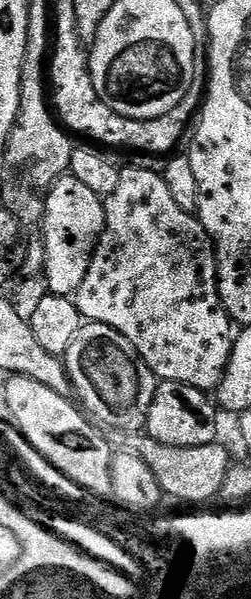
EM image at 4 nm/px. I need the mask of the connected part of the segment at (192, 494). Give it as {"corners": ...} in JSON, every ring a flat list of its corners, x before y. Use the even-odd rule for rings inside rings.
{"corners":[[141,436,135,452,155,474,159,488,166,499,178,498,181,502,209,502,216,499,223,488,223,476,227,476,231,457,221,447,220,441,203,444,199,448,171,448,171,444,159,444,159,440]]}

